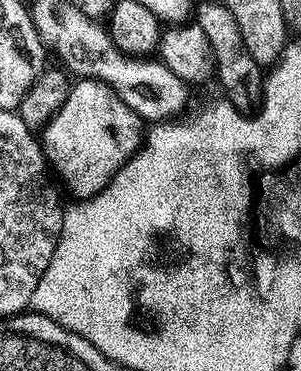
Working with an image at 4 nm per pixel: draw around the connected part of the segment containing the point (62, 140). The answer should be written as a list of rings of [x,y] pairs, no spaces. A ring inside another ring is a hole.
[[[79,79],[65,105],[43,128],[41,146],[50,170],[63,178],[62,186],[67,186],[76,200],[84,201],[107,188],[114,175],[135,156],[144,138],[144,120],[117,97],[109,84],[102,79]]]

